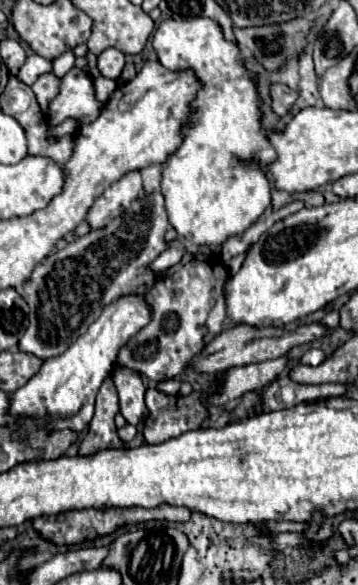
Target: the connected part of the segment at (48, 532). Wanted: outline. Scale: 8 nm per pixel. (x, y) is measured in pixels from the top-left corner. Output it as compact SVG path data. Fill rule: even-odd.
M162 506L162 508L108 508L108 510L96 510L96 508L84 508L84 510L70 510L56 516L42 516L34 518L34 528L42 534L42 538L48 538L56 544L78 544L82 540L92 540L96 536L104 536L114 532L122 524L138 524L146 520L170 520L170 522L186 522L190 518L188 508L178 506Z

